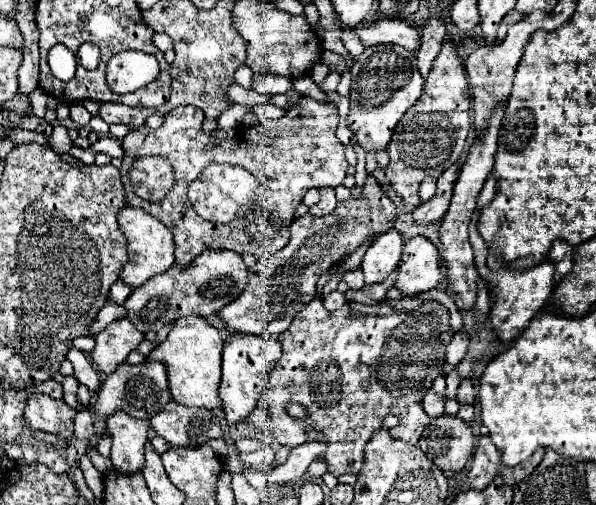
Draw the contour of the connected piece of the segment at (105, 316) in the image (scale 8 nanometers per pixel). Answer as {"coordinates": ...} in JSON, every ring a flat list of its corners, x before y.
{"coordinates":[[106,303,100,313,96,315,96,321,92,321,92,329,88,329,90,337,96,337,100,331,104,331,104,327,116,319,124,317,124,307,116,305,116,303]]}

